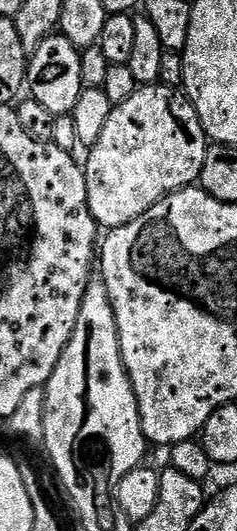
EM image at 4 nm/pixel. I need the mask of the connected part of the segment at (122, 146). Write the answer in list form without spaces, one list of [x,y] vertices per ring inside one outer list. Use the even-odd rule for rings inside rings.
[[[172,85],[137,86],[131,95],[113,106],[98,141],[91,144],[88,163],[83,164],[88,190],[88,212],[104,229],[129,223],[135,215],[141,215],[168,192],[195,184],[204,168],[209,146],[198,113],[183,90]]]

